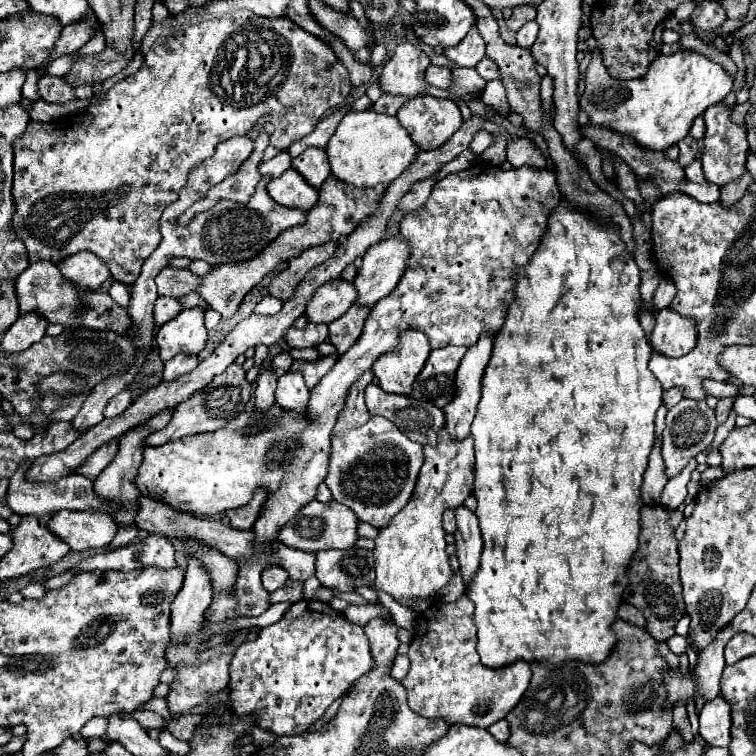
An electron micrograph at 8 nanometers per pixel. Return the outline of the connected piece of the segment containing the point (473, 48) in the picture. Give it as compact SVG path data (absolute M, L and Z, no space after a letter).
M472 27L472 33L468 33L456 47L444 49L444 55L460 67L476 67L476 63L484 59L484 41L478 29Z

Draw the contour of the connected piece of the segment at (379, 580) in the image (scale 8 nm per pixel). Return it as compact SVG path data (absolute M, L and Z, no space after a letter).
M446 427L438 431L436 445L424 445L424 465L418 475L414 495L406 507L390 521L388 527L380 529L376 537L376 589L388 591L398 603L412 607L418 601L434 599L436 591L442 589L450 577L450 561L446 553L446 533L442 527L442 513L446 509L460 507L472 493L474 481L474 439L450 439Z

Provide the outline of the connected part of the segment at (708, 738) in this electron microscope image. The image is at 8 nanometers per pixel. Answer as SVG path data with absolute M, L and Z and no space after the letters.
M718 695L716 699L708 701L700 713L700 735L708 745L728 747L730 743L730 705Z

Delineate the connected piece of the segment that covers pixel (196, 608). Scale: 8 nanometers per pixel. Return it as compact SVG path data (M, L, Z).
M188 553L188 567L186 567L186 577L184 577L184 587L180 589L180 593L176 595L174 603L172 603L172 621L170 621L170 637L172 639L180 639L180 643L184 643L184 637L194 633L198 627L204 625L204 613L212 603L212 577L208 575L208 569L196 559L196 555Z

